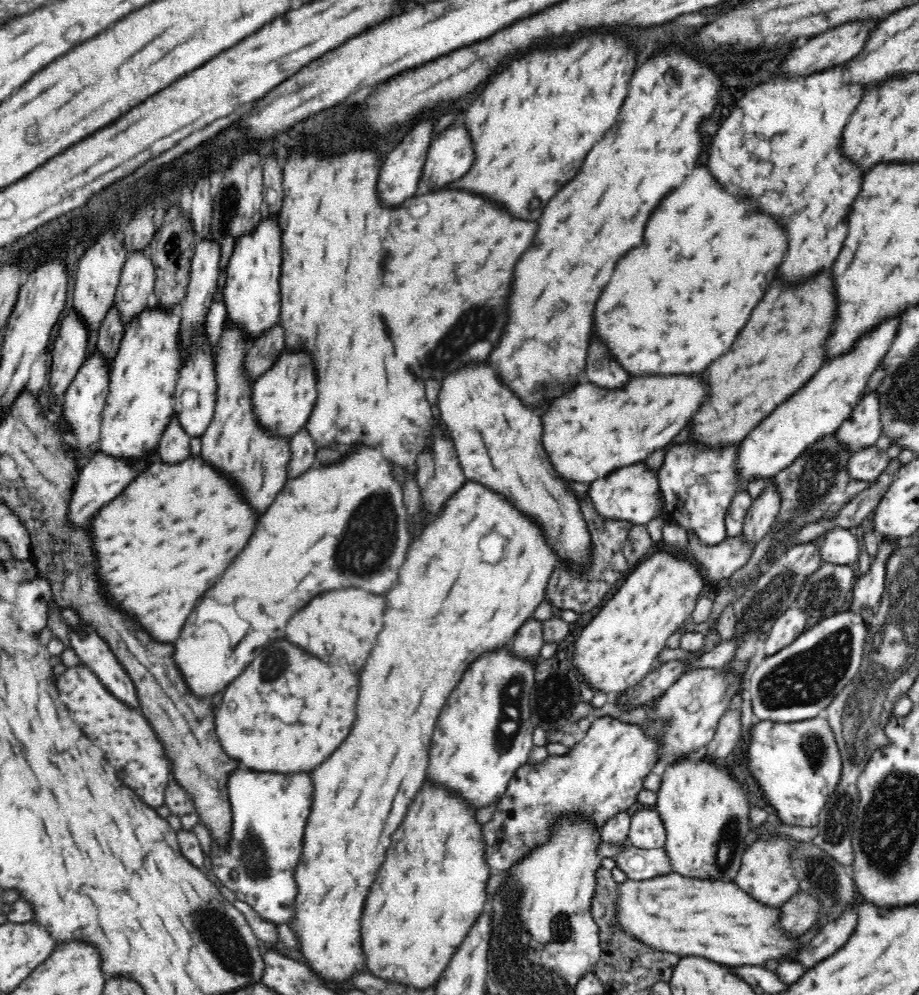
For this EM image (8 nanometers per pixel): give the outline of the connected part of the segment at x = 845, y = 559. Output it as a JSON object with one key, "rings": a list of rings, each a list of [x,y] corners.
{"rings":[[[835,528],[815,538],[822,562],[836,565],[856,563],[859,557],[858,538],[853,530]]]}

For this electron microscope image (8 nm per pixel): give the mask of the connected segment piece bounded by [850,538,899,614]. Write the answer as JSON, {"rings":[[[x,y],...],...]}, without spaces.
{"rings":[[[894,538],[894,540],[880,542],[877,557],[870,562],[869,571],[860,575],[853,584],[853,598],[850,608],[852,612],[861,614],[866,606],[874,608],[876,602],[880,600],[885,589],[886,559],[898,548],[898,541],[898,538]]]}

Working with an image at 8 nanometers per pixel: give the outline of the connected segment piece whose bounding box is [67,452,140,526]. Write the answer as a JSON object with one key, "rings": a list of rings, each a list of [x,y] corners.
{"rings":[[[96,452],[87,464],[78,470],[79,479],[68,505],[67,522],[71,526],[86,526],[88,520],[110,500],[114,500],[124,488],[140,474],[139,468],[131,460],[114,458],[102,452]]]}

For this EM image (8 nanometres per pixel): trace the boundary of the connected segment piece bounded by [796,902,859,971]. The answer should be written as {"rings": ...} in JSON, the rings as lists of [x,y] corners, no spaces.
{"rings":[[[850,904],[834,924],[826,924],[818,936],[810,940],[810,944],[798,953],[797,962],[803,966],[804,970],[810,970],[816,963],[832,956],[840,946],[844,946],[850,938],[850,934],[855,931],[858,922],[857,908],[859,904]]]}

